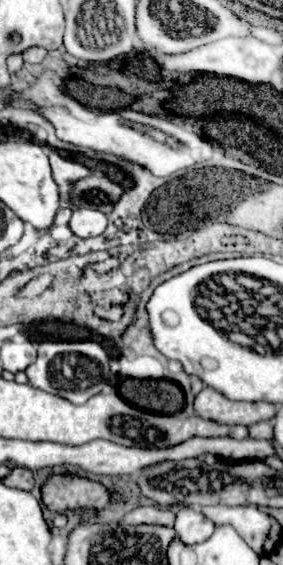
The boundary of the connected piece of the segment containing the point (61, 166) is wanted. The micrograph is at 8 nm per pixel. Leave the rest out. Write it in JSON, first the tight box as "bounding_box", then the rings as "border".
{"bounding_box":[49,152,91,188],"border":[[[57,152],[49,154],[49,162],[51,162],[51,172],[53,172],[53,180],[59,188],[71,188],[71,184],[87,174],[91,174],[91,170],[79,162],[67,160],[63,156],[59,156]]]}

